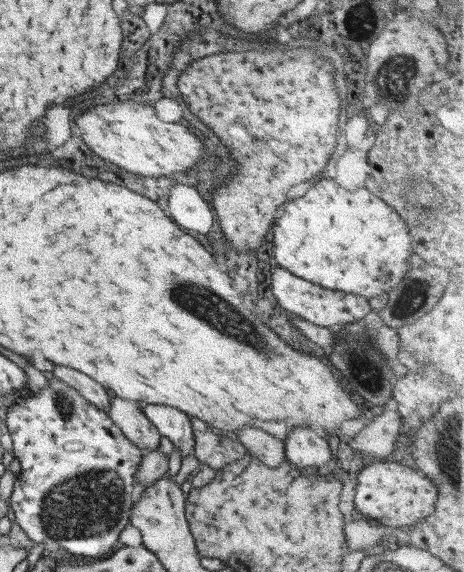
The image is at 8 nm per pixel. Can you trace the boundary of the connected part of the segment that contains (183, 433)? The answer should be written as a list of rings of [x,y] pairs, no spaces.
[[[145,404],[141,409],[160,436],[167,438],[181,457],[192,454],[194,434],[191,430],[190,418],[186,414],[181,414],[179,410],[164,404]]]

